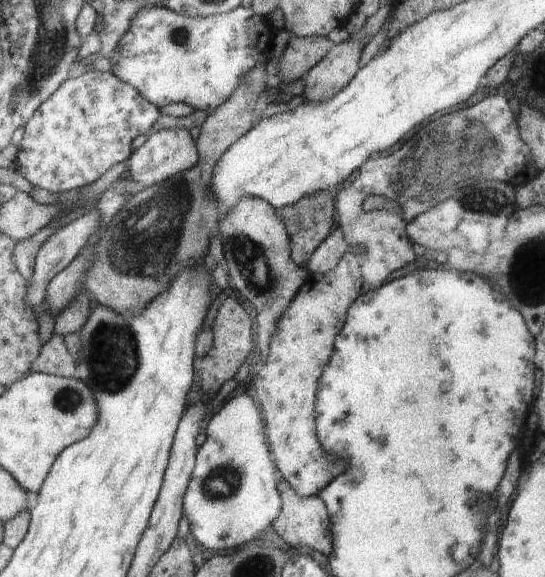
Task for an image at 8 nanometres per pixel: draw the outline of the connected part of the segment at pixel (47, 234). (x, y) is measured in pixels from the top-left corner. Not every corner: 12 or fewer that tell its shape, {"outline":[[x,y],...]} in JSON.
{"outline":[[47,226],[17,246],[17,266],[30,283],[41,246],[60,228]]}

